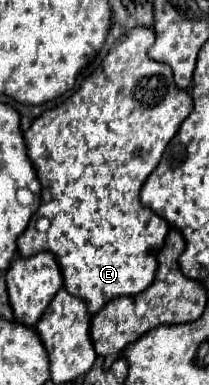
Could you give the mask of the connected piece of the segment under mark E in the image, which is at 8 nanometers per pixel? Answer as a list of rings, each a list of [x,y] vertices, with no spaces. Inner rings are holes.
[[[150,27],[128,29],[94,75],[84,79],[80,89],[64,103],[34,119],[32,127],[24,133],[28,157],[42,185],[42,203],[36,217],[46,217],[50,229],[42,233],[36,229],[36,221],[30,221],[16,241],[18,253],[22,257],[32,257],[40,251],[56,255],[66,291],[80,297],[88,305],[90,315],[96,315],[98,309],[114,297],[136,295],[152,285],[156,253],[160,245],[164,245],[164,237],[170,229],[162,217],[142,207],[138,195],[146,177],[158,167],[166,145],[192,113],[192,97],[188,91],[176,87],[168,65],[156,63],[146,55],[154,39],[156,35]]]

